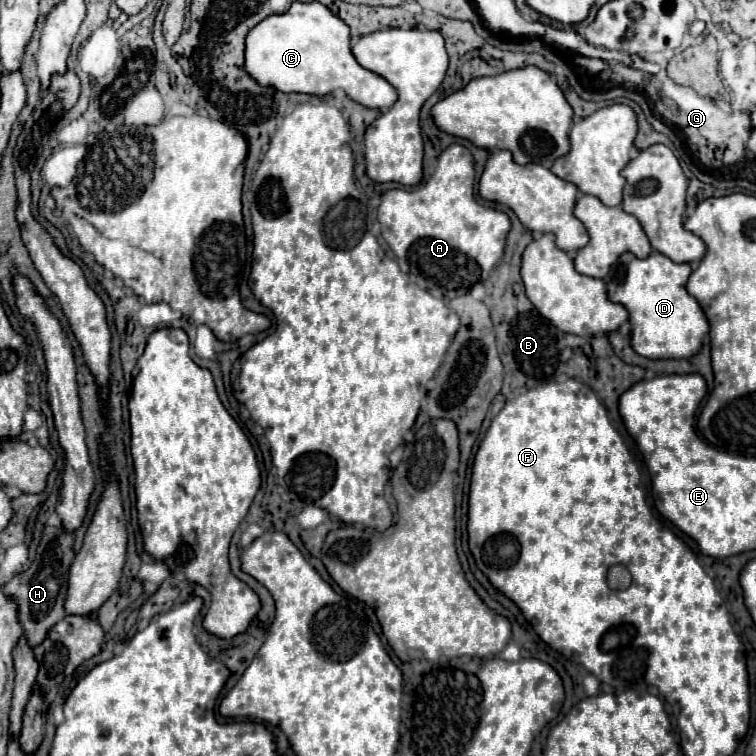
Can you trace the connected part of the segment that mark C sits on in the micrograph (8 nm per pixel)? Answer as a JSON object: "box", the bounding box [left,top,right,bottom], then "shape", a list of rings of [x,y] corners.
{"box":[245,1,397,109],"shape":[[[295,1],[287,13],[263,19],[249,31],[245,45],[245,69],[249,75],[277,91],[327,95],[343,89],[353,101],[371,109],[389,109],[397,101],[397,91],[387,79],[357,63],[351,53],[347,23],[319,1]]]}

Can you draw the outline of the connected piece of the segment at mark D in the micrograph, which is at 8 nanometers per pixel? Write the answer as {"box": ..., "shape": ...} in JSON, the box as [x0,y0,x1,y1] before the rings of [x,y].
{"box":[605,251,709,359],"shape":[[[657,251],[647,259],[625,253],[611,267],[605,277],[609,299],[627,307],[631,345],[639,355],[649,359],[683,359],[693,357],[701,349],[703,335],[709,331],[709,321],[697,299],[685,289],[689,275],[689,263],[675,263]]]}

